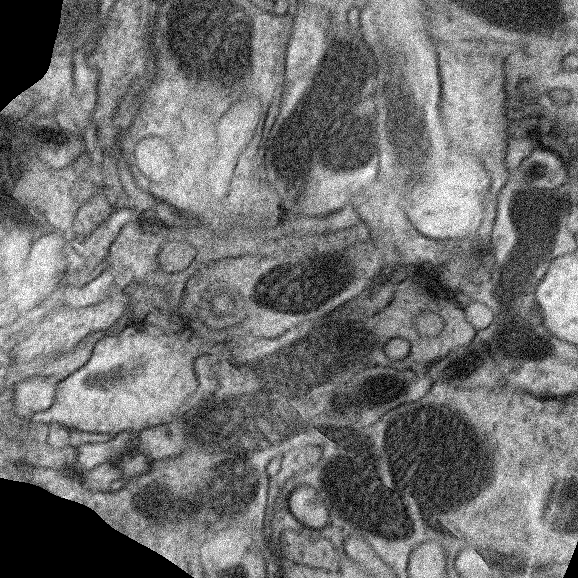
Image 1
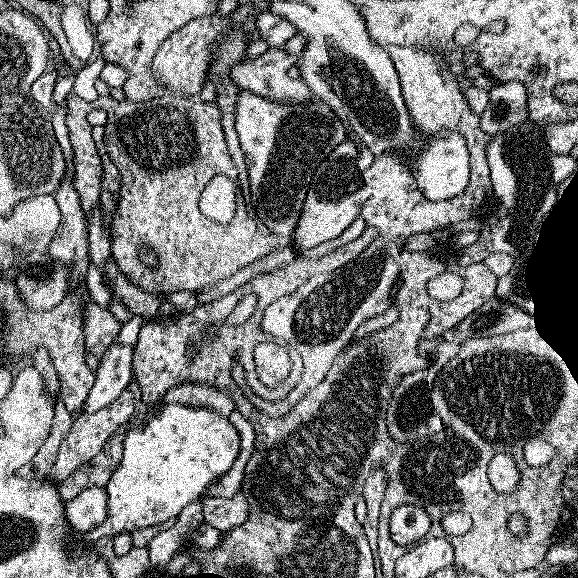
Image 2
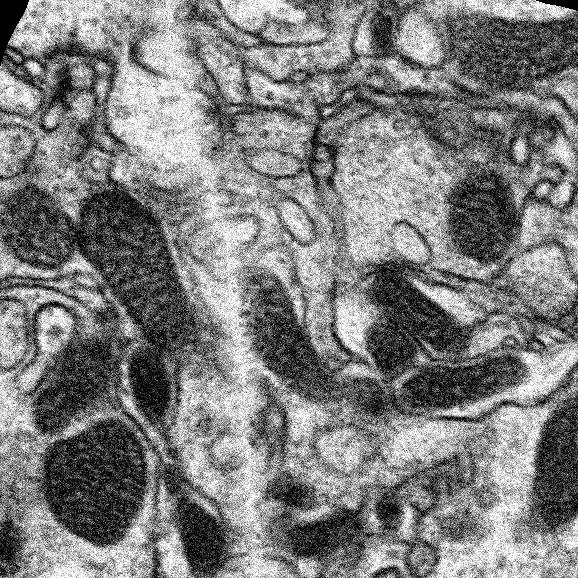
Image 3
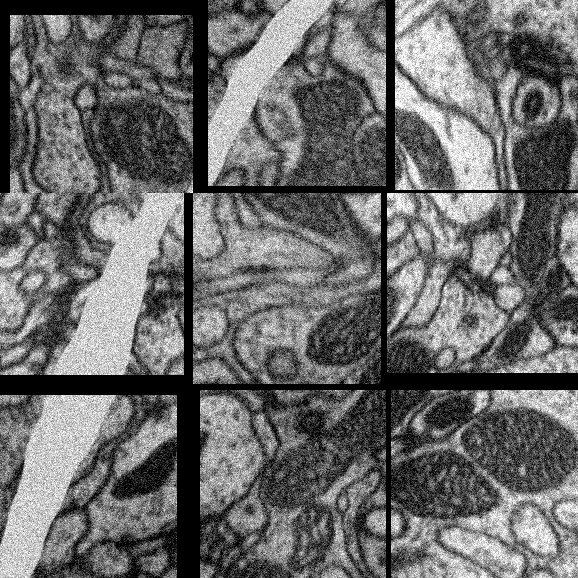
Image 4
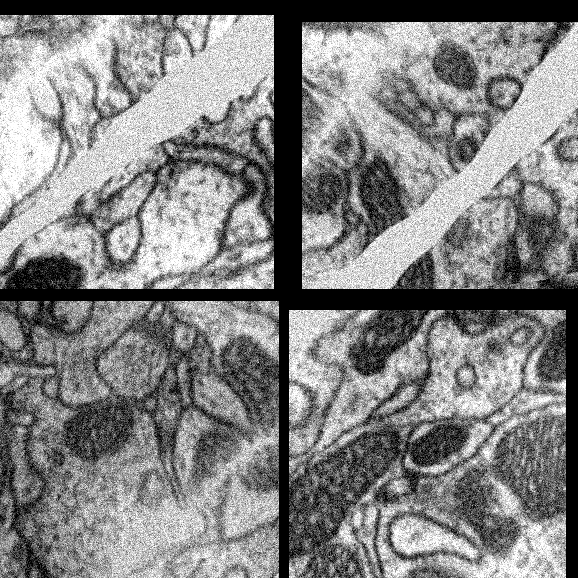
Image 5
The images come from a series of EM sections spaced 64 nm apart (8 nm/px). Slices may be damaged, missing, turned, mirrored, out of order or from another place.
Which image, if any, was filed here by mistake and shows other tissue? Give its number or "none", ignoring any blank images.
none

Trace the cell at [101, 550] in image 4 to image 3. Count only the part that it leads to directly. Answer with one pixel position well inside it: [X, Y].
[101, 64]

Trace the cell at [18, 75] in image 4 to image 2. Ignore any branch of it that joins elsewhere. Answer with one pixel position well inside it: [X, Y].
[43, 90]

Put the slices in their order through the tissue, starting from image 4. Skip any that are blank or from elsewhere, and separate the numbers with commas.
4, 1, 2, 3, 5

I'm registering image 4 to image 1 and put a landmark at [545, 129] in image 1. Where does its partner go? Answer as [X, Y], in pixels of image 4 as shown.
[521, 55]

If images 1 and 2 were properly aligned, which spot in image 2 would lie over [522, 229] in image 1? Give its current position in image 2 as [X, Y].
[517, 168]

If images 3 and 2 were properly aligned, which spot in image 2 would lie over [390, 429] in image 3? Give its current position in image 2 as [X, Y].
[418, 135]

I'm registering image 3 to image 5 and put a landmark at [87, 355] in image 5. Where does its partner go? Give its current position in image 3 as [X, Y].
[567, 241]

